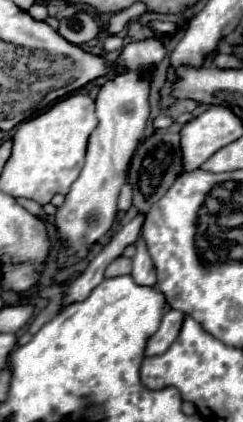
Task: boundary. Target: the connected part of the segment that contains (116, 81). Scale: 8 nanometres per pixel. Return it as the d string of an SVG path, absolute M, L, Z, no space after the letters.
M145 39L139 43L125 45L121 53L121 63L127 65L127 73L113 75L97 95L97 117L99 125L89 137L89 149L85 167L79 179L71 185L71 191L65 195L65 203L57 207L55 225L59 237L67 247L59 253L59 263L71 265L85 257L97 239L101 239L113 225L117 215L117 197L125 185L129 161L133 149L137 149L139 139L143 137L147 119L149 119L149 89L151 83L143 77L151 65L159 63L165 55L161 39Z

